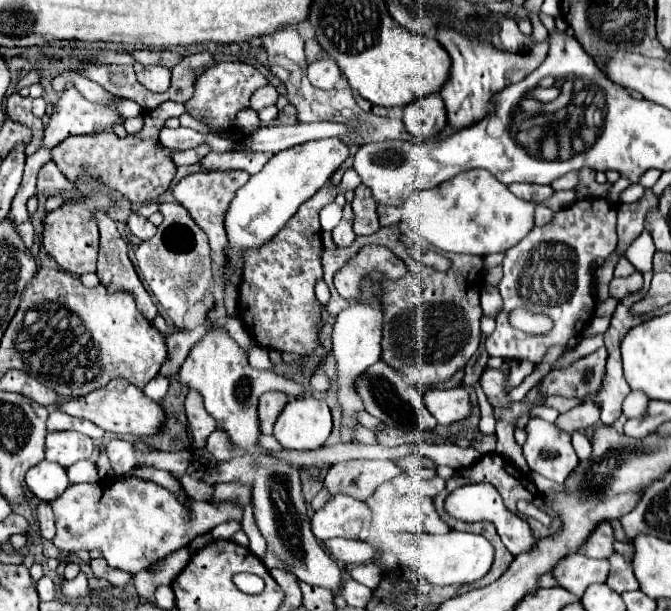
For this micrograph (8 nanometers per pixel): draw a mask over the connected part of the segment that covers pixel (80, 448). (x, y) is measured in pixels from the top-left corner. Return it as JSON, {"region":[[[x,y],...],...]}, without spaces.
{"region":[[[48,432],[46,436],[46,460],[64,468],[78,460],[92,456],[92,440],[80,432]]]}

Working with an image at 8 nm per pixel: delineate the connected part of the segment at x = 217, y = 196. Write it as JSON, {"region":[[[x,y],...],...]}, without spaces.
{"region":[[[226,170],[226,172],[196,172],[196,174],[188,174],[184,176],[172,190],[176,202],[180,202],[188,214],[192,216],[192,220],[206,232],[208,240],[210,240],[210,248],[212,248],[212,284],[206,292],[206,296],[212,300],[212,304],[216,302],[222,302],[226,306],[226,312],[228,314],[234,314],[236,312],[236,298],[238,298],[238,292],[234,292],[232,288],[226,290],[228,282],[222,280],[224,276],[224,262],[226,262],[226,232],[224,232],[224,210],[228,206],[228,202],[232,200],[232,194],[244,186],[248,182],[250,174],[244,172],[244,170]]]}

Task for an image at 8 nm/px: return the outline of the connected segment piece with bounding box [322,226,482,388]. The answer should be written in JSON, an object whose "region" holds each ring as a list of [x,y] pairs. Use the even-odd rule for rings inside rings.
{"region":[[[390,226],[380,228],[378,232],[374,232],[370,236],[358,236],[350,248],[344,248],[344,250],[334,248],[334,250],[322,252],[324,282],[328,284],[328,288],[332,292],[332,298],[326,304],[326,312],[330,316],[336,316],[336,314],[340,314],[340,310],[350,306],[350,300],[344,300],[340,294],[336,294],[332,278],[344,266],[344,262],[350,260],[366,244],[386,246],[408,266],[408,274],[400,280],[386,280],[379,283],[376,280],[381,280],[381,278],[383,280],[384,275],[375,271],[370,274],[370,281],[362,282],[362,300],[370,302],[374,298],[369,297],[380,297],[378,300],[382,304],[382,314],[384,314],[382,360],[384,360],[384,364],[392,366],[396,372],[400,372],[404,382],[408,382],[416,388],[434,388],[438,384],[452,380],[452,376],[456,372],[460,372],[466,366],[466,362],[470,360],[470,356],[478,350],[478,344],[482,338],[480,290],[476,288],[476,280],[478,280],[478,286],[482,284],[482,278],[480,278],[482,258],[466,256],[466,254],[448,254],[448,258],[452,260],[452,266],[446,272],[440,272],[440,270],[428,268],[428,266],[420,264],[418,260],[414,260],[408,254],[408,248],[400,238],[400,232],[392,230]],[[378,290],[381,291],[379,296],[376,294]]]}

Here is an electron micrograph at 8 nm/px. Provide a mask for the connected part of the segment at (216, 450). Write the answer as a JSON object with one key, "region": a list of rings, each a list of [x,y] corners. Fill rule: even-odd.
{"region":[[[216,430],[208,436],[208,442],[206,442],[206,448],[210,454],[214,454],[214,458],[220,462],[220,460],[230,460],[236,456],[234,450],[230,450],[228,446],[228,436],[222,434],[222,430]]]}

